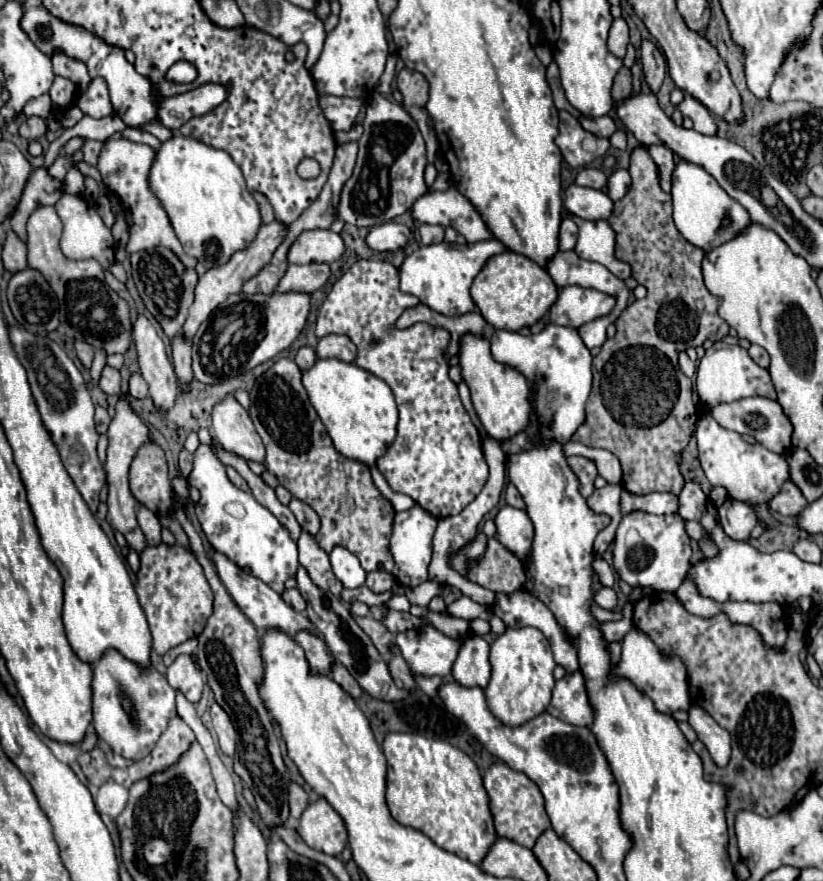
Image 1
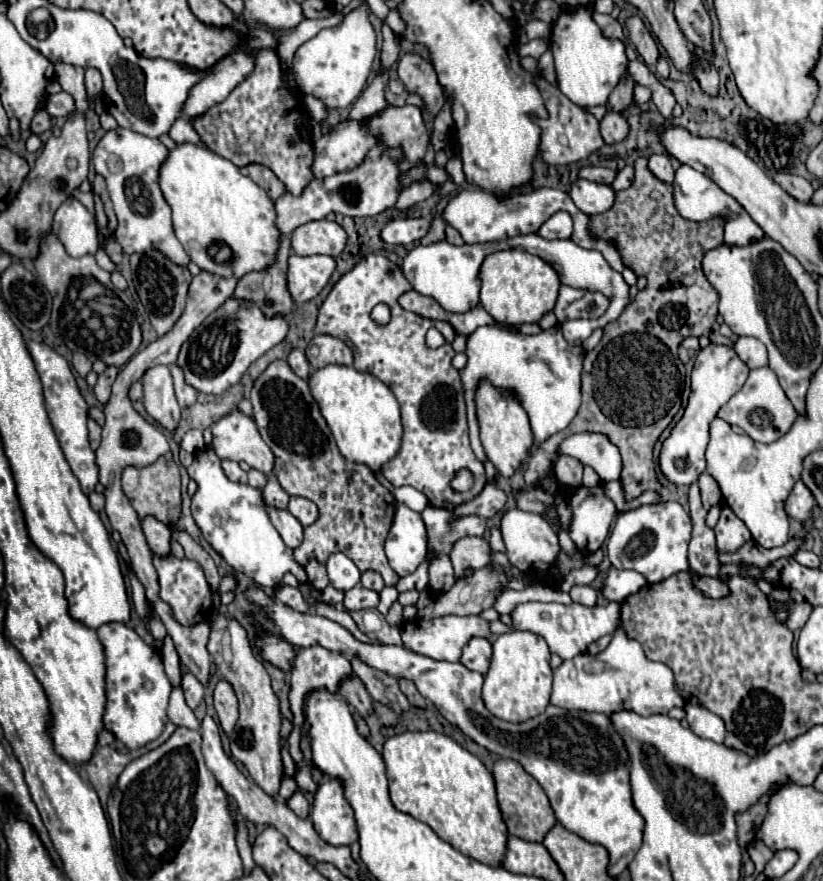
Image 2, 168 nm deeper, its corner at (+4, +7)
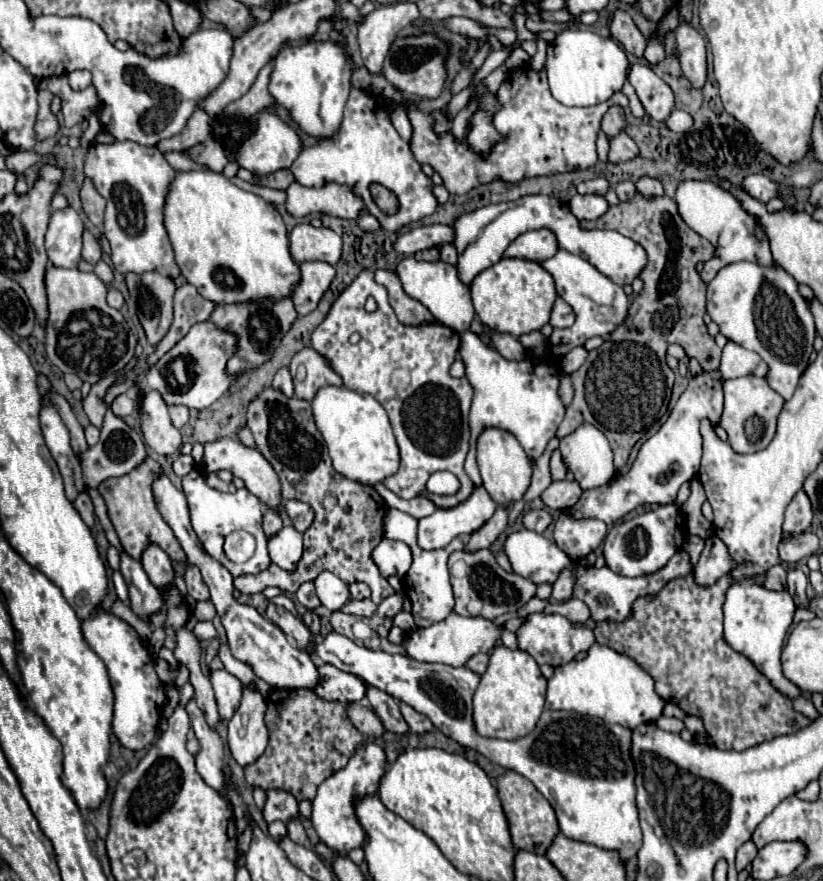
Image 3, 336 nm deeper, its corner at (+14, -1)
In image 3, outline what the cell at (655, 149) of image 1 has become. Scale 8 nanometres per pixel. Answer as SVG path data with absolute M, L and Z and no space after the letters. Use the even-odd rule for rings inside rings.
M643 176L635 186L637 186L637 192L639 192L643 198L657 198L657 196L663 196L663 186L661 186L661 182L655 180L655 178Z

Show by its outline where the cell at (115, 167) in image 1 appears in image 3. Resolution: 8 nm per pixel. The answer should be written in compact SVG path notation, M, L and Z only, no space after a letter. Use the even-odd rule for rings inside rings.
M135 142L91 144L85 158L85 176L93 180L97 192L107 200L103 232L111 244L113 266L121 274L157 270L177 278L181 272L163 226L163 206L175 170L167 164L163 154L155 146L141 146Z

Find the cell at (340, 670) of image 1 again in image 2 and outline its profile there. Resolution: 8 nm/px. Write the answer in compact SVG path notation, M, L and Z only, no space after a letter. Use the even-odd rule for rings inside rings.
M349 676L341 682L339 686L339 694L349 702L351 708L355 708L355 712L359 712L361 716L371 712L371 696L365 690L363 682L357 676Z

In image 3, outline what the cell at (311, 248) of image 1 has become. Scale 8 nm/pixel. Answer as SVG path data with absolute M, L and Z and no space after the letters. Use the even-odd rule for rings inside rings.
M297 224L291 234L291 256L297 264L309 260L323 260L337 264L341 258L341 238L331 228L315 228L311 224Z

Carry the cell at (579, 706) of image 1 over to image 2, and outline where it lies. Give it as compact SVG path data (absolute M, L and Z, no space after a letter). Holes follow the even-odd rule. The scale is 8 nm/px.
M621 628L613 634L611 644L601 654L579 654L571 660L565 660L557 670L553 670L551 704L565 710L603 714L627 708L641 716L667 714L673 706L685 706L683 698L675 692L675 676L671 668L663 662L647 660L641 644L637 640L629 640Z

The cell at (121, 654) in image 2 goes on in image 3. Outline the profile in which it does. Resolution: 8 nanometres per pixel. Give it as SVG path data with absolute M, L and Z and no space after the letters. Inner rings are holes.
M97 608L89 620L81 622L81 632L91 650L105 662L111 678L111 688L115 694L115 718L113 732L125 748L143 750L157 736L159 714L165 704L165 690L155 674L155 660L147 646L139 642L137 632L121 618L103 608Z

